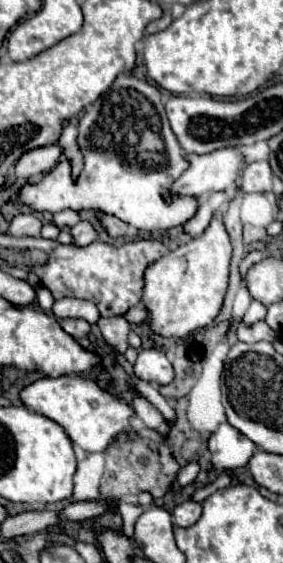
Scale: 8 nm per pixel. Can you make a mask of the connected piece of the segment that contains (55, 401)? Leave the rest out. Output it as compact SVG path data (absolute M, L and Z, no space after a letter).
M63 375L57 379L51 377L37 379L35 383L23 387L19 397L25 407L59 423L67 431L69 439L89 453L105 451L107 445L113 441L113 437L125 431L129 417L135 413L131 403L119 397L113 389L101 389L95 381L77 375Z

